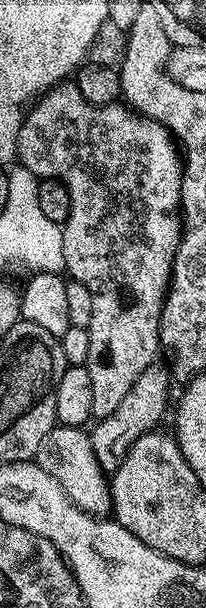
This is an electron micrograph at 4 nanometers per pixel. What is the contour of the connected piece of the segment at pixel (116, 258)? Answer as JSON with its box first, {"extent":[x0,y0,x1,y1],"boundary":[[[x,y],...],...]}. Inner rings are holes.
{"extent":[17,82,184,418],"boundary":[[[63,82],[57,84],[49,92],[42,93],[37,100],[33,101],[32,107],[25,113],[20,134],[18,135],[17,163],[26,167],[36,177],[43,180],[56,179],[67,187],[71,199],[71,212],[68,214],[66,223],[61,225],[63,232],[63,250],[65,271],[69,279],[76,282],[84,282],[92,293],[92,322],[88,334],[88,358],[84,367],[92,378],[92,417],[103,418],[120,406],[120,402],[132,390],[132,385],[144,370],[148,370],[157,360],[160,351],[161,340],[161,312],[165,304],[166,292],[169,290],[170,279],[173,274],[176,250],[182,241],[182,169],[184,167],[183,157],[180,155],[179,145],[163,124],[155,120],[147,120],[145,116],[138,115],[125,103],[115,102],[113,104],[93,104],[80,94],[77,83]]]}

